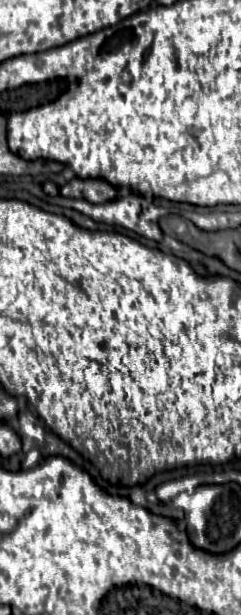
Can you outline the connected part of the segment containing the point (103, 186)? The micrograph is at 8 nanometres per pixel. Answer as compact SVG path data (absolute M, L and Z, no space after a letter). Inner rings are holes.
M70 180L64 188L60 188L60 194L66 198L84 198L94 204L102 204L106 200L116 198L116 188L106 184L104 180Z

